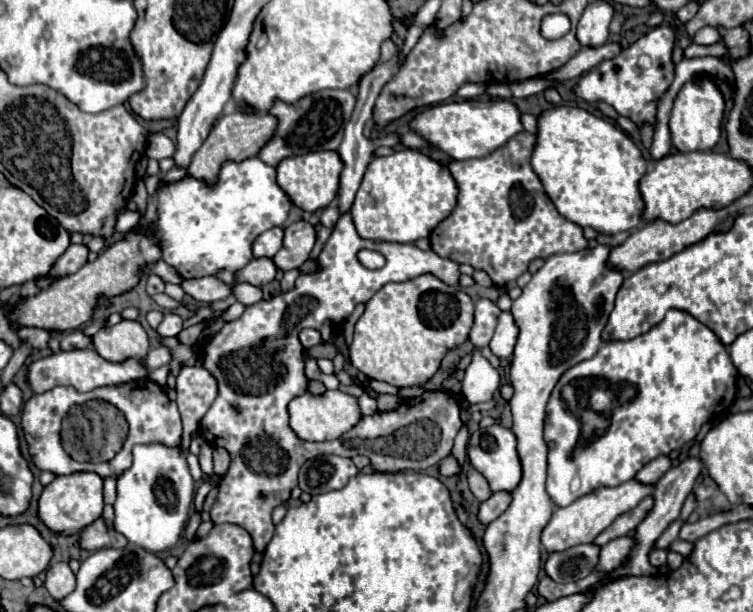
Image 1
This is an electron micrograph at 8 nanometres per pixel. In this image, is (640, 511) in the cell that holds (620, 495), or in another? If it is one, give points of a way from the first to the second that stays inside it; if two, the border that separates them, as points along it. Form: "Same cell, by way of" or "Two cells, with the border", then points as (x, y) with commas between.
Two cells, with the border (594, 542), (596, 537), (604, 529), (610, 527), (620, 515), (634, 509), (644, 497), (653, 496)

